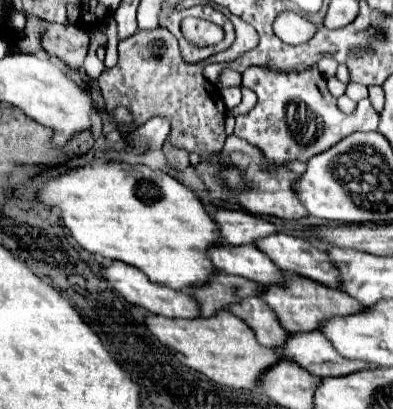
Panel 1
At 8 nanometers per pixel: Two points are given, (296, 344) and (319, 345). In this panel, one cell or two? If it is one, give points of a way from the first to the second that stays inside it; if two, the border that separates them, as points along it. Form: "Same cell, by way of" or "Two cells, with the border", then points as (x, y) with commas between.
Same cell, by way of (307, 348)

